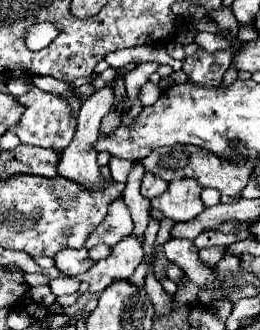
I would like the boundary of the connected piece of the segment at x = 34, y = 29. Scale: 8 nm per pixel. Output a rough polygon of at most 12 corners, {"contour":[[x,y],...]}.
{"contour":[[56,23],[28,25],[24,43],[40,51],[58,37]]}

